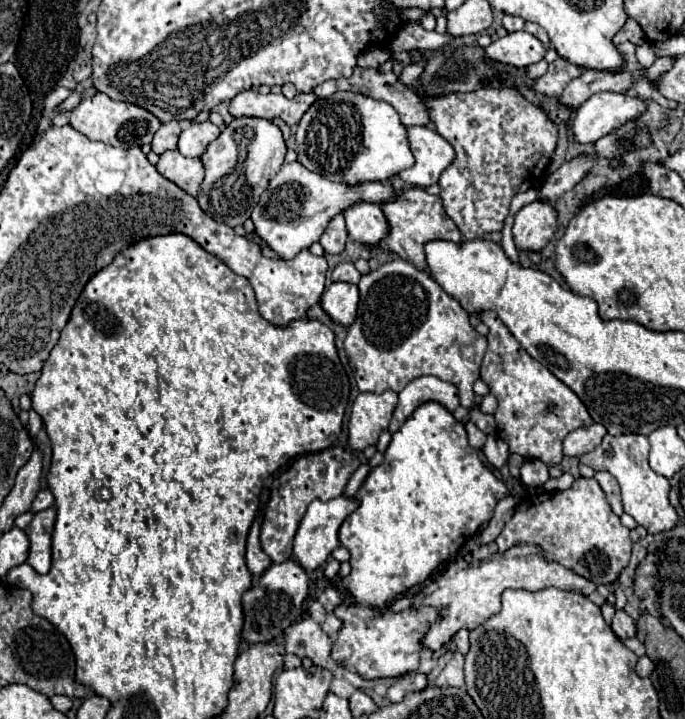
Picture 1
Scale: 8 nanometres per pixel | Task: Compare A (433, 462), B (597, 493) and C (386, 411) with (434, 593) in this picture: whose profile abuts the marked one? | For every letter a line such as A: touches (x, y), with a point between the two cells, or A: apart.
A: touches (428, 630)
B: touches (551, 559)
C: apart

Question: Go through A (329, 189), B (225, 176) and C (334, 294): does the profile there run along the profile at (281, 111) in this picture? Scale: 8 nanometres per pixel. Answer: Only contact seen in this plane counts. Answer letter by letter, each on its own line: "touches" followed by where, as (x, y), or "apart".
A: apart
B: touches (253, 116)
C: apart

